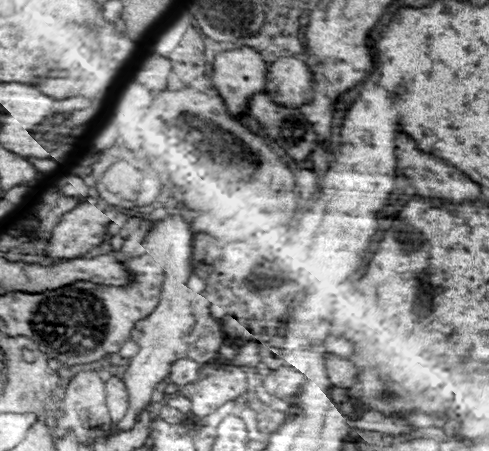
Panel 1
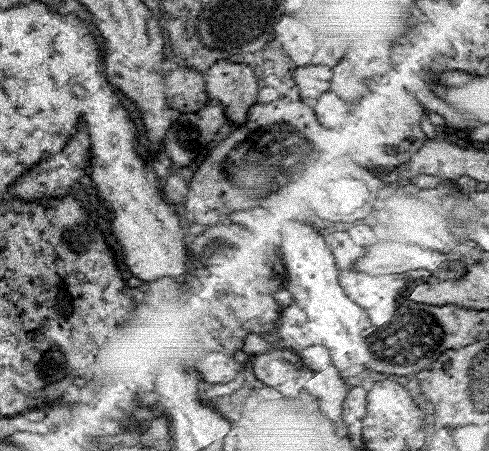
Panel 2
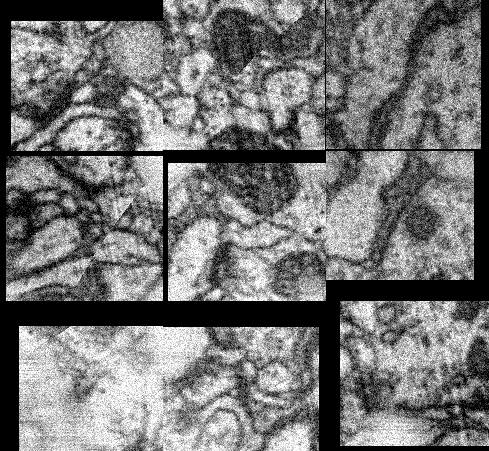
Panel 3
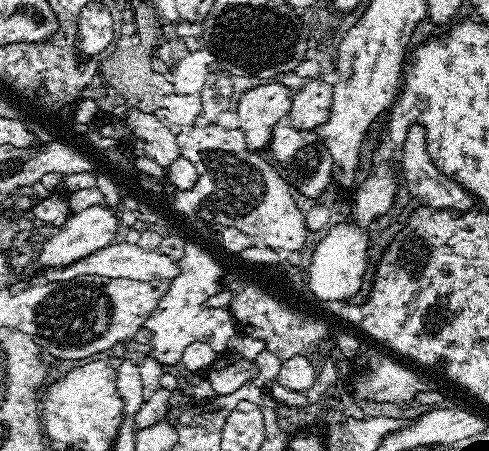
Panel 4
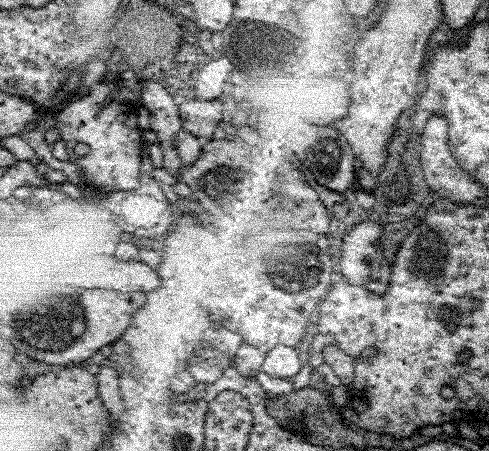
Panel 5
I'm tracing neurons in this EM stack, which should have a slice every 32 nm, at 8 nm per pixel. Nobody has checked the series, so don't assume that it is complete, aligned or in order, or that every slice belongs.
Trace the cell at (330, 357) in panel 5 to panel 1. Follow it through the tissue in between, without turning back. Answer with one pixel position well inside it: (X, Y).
(341, 373)

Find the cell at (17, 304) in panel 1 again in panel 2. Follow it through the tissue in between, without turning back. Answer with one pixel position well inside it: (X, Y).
(392, 336)

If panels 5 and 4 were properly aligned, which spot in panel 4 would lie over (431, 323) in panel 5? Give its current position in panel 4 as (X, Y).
(411, 327)

